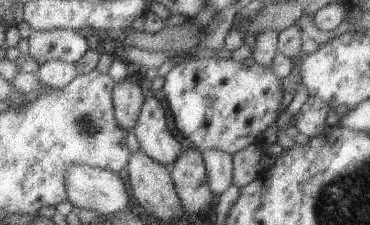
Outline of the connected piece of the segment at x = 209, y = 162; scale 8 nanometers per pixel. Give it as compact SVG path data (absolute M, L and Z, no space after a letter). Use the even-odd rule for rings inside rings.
M204 150L201 156L207 173L207 185L217 198L232 185L232 157L218 150Z

